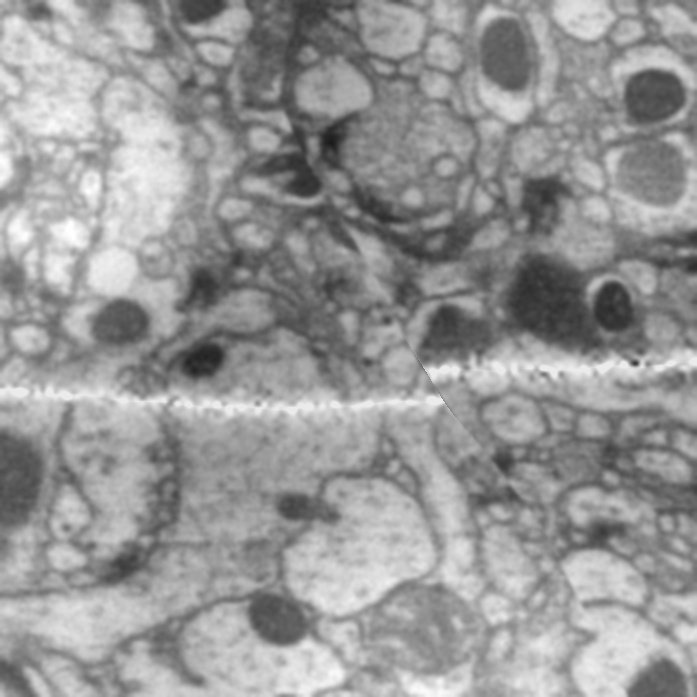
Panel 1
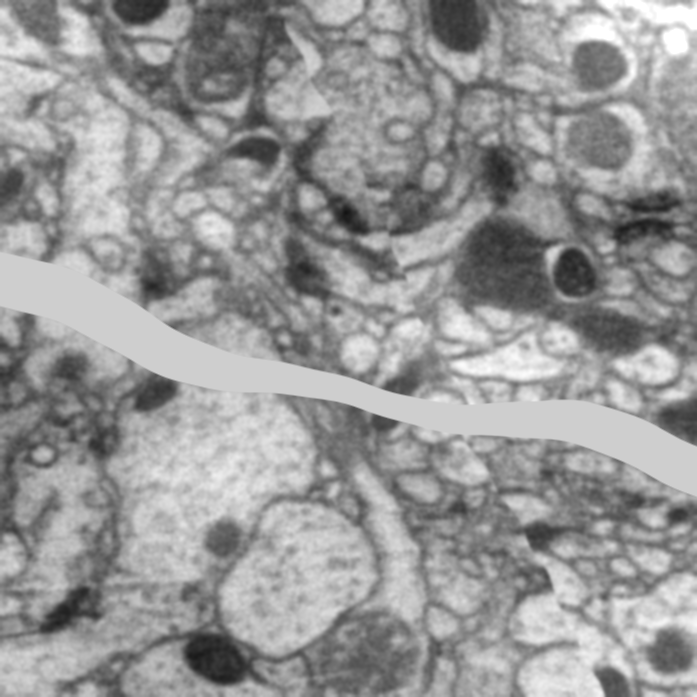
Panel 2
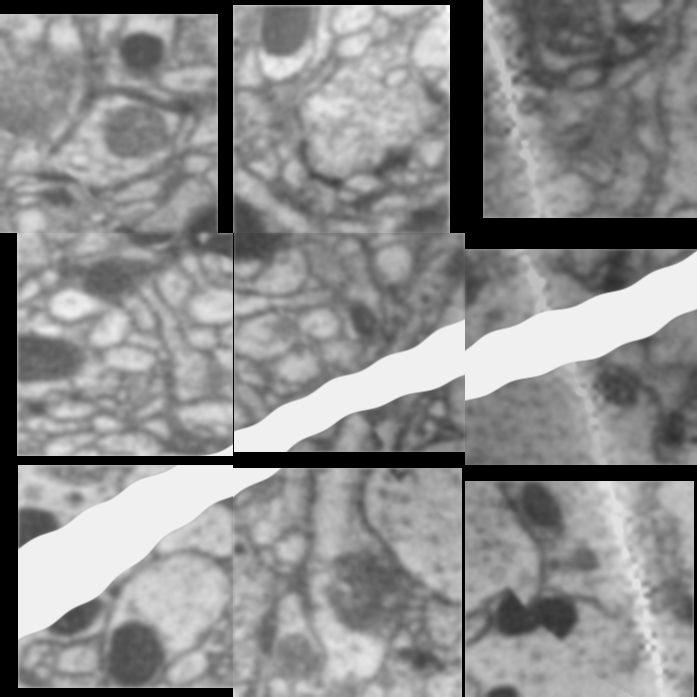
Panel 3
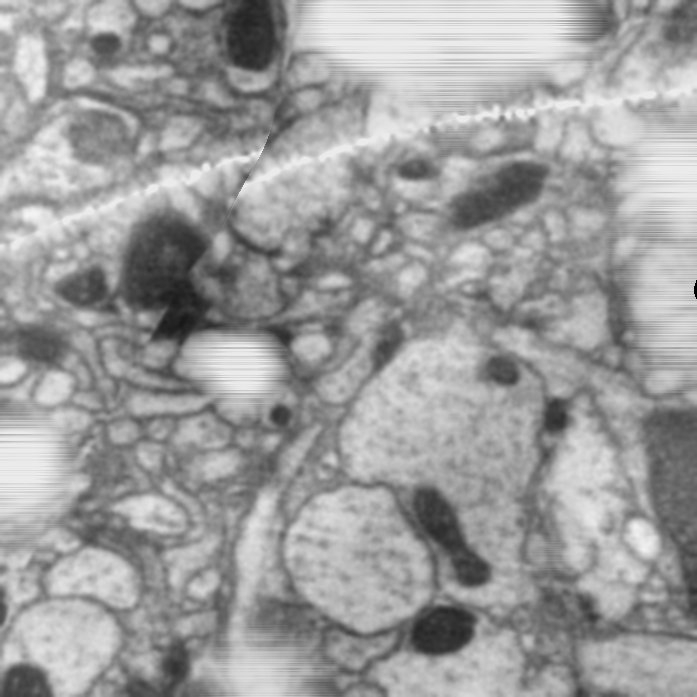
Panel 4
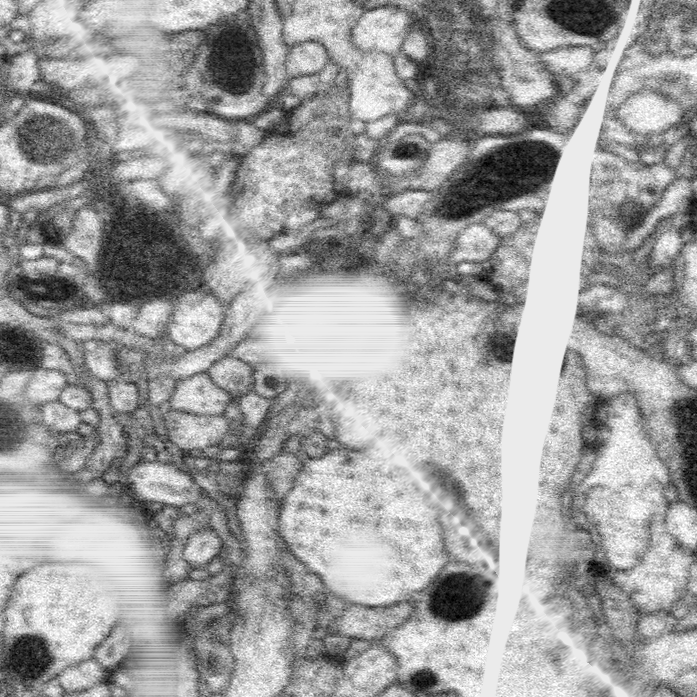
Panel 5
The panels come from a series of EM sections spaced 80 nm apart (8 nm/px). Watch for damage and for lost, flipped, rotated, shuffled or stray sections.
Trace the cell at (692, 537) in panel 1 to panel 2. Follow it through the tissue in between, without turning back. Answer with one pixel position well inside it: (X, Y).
(628, 531)

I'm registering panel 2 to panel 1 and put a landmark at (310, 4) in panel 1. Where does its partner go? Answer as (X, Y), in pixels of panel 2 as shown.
(272, 21)

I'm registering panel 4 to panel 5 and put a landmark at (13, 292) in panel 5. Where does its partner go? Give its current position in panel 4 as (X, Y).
(37, 291)

